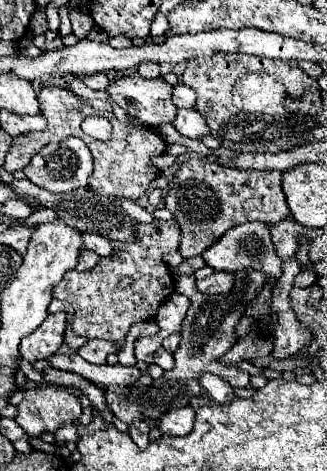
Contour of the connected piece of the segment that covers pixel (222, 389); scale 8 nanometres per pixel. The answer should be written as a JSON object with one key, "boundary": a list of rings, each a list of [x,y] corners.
{"boundary":[[[200,374],[200,386],[202,390],[214,400],[214,402],[224,402],[226,398],[234,398],[234,390],[228,382],[224,382],[220,376],[214,374]]]}

